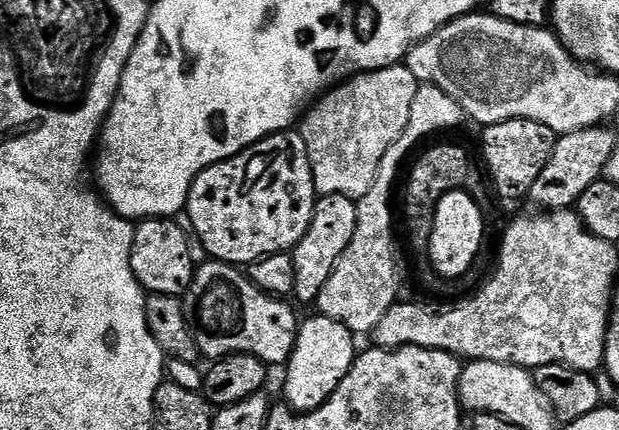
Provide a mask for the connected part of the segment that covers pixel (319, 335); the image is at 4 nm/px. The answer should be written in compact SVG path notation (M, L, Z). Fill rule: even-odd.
M311 314L311 319L303 318L298 325L296 345L290 350L289 362L285 364L286 399L285 406L291 411L305 413L316 410L344 381L348 369L352 369L356 358L354 332L348 330L340 321L332 321L332 317Z

